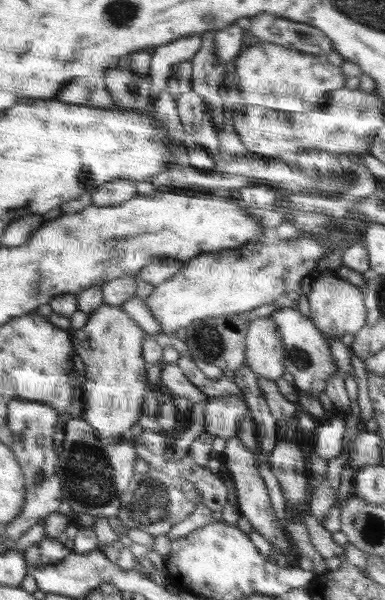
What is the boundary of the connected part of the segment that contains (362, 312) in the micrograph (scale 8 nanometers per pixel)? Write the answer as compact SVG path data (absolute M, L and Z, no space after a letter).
M322 274L314 279L312 291L307 295L311 318L325 338L338 339L344 334L354 334L366 322L366 305L363 299L363 289L359 285L350 284L334 274Z

